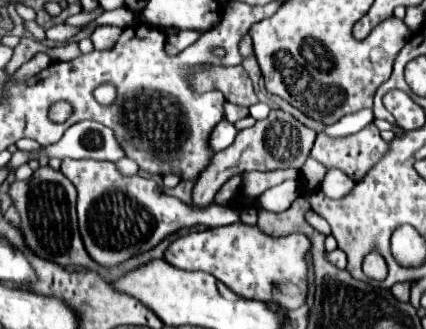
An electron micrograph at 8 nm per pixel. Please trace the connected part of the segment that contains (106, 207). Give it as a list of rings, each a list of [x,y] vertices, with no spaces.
[[[62,160],[62,174],[78,190],[78,224],[82,242],[92,260],[104,266],[114,266],[138,252],[146,252],[168,234],[188,228],[194,224],[206,226],[226,226],[240,222],[236,210],[228,206],[190,206],[180,202],[174,196],[168,196],[158,190],[152,178],[144,176],[124,176],[112,162],[98,160]]]

